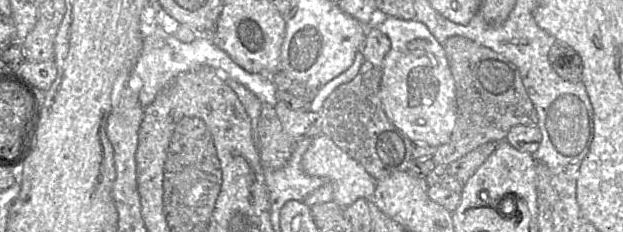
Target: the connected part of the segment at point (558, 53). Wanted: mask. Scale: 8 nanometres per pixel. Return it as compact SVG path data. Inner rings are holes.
M555 40L549 49L548 60L553 70L564 80L582 80L583 62L578 52L567 43Z

